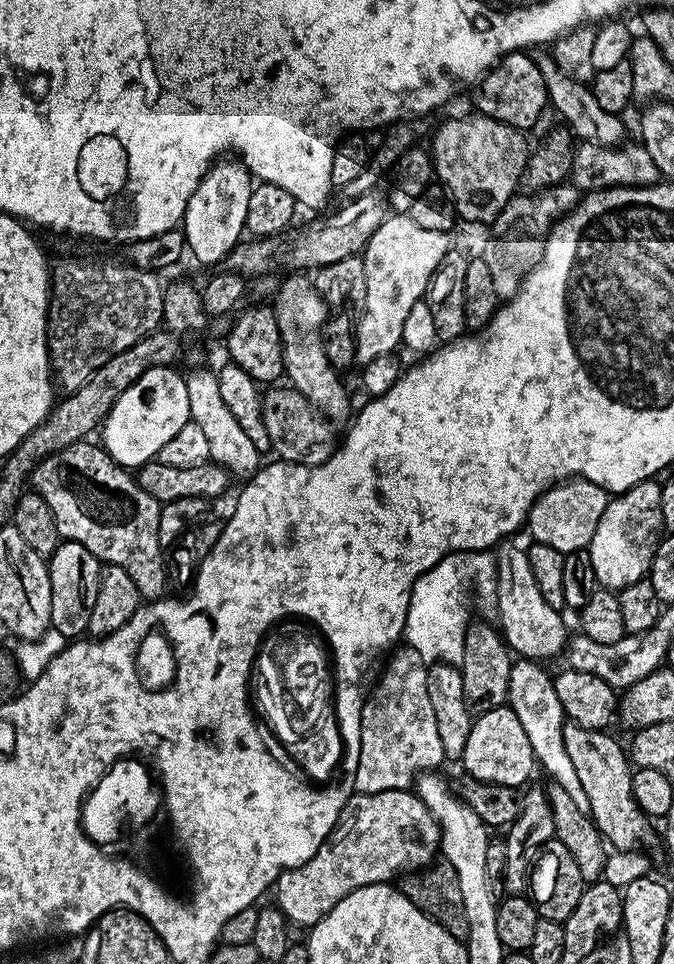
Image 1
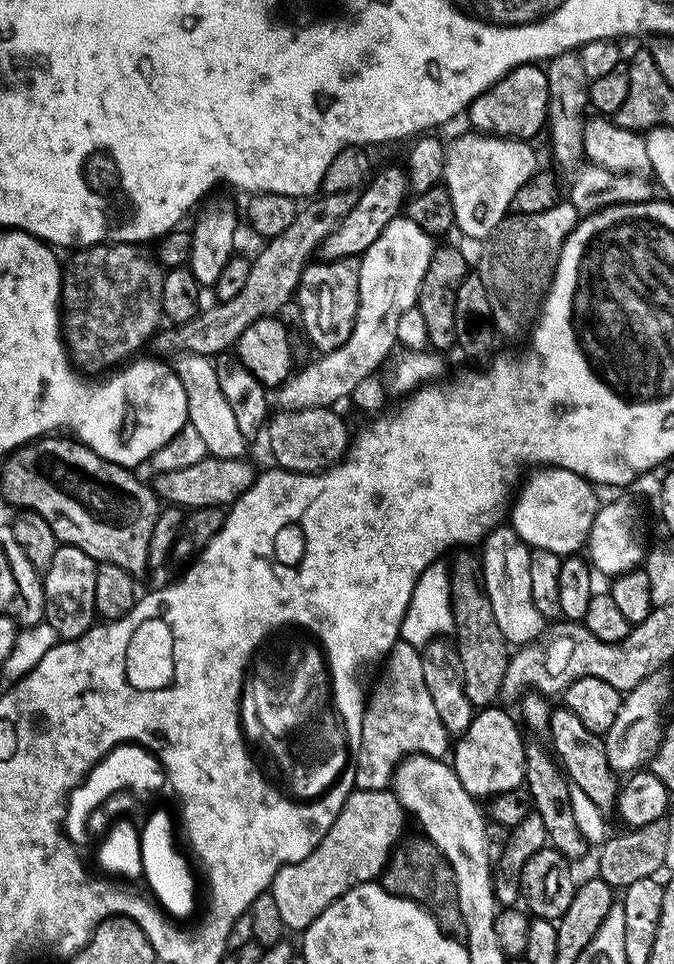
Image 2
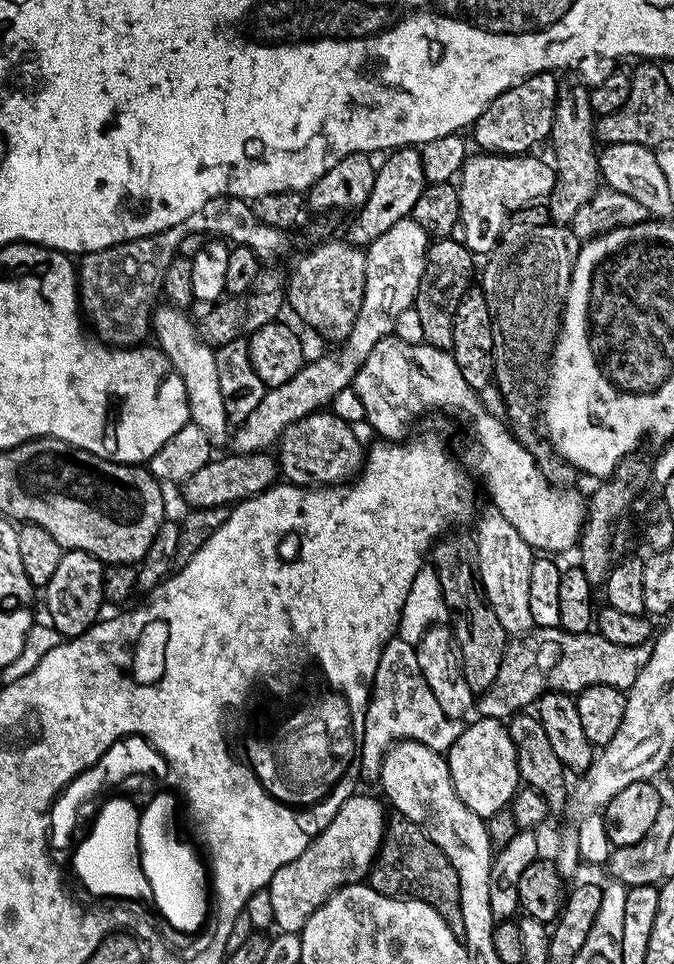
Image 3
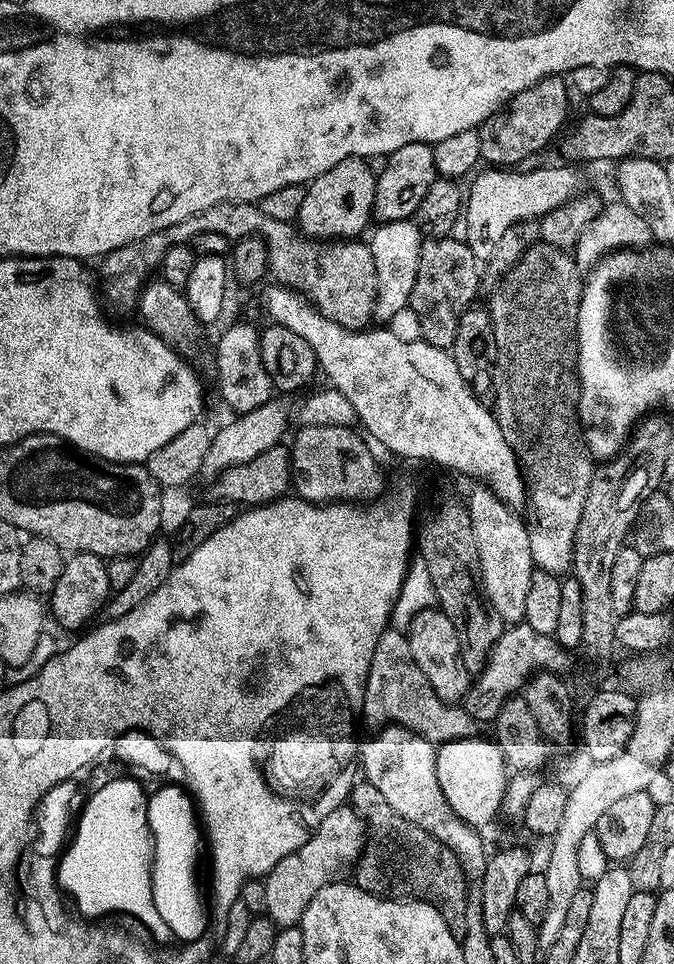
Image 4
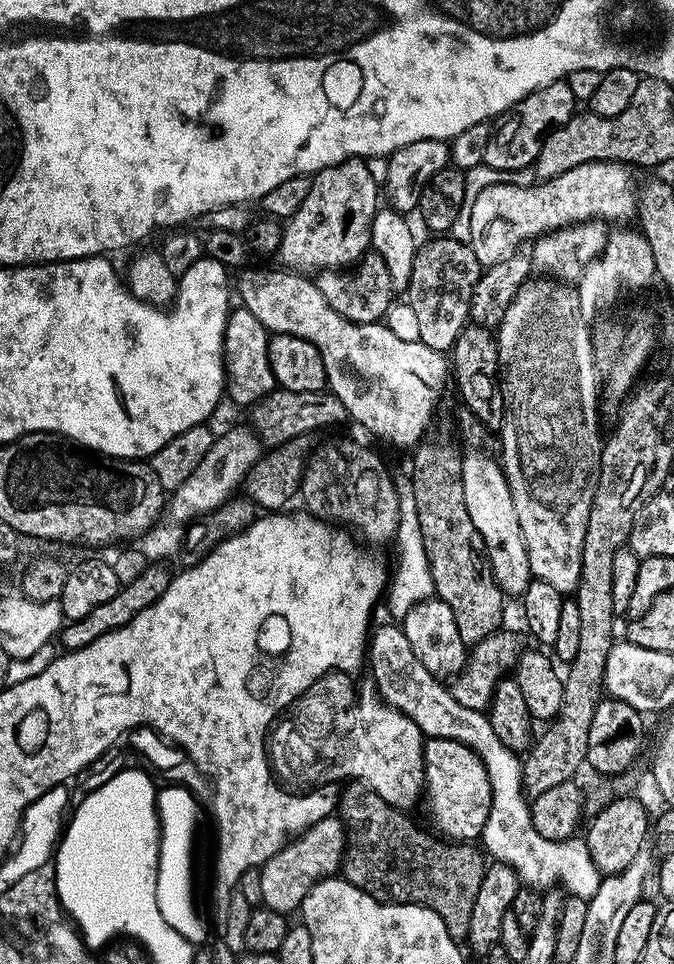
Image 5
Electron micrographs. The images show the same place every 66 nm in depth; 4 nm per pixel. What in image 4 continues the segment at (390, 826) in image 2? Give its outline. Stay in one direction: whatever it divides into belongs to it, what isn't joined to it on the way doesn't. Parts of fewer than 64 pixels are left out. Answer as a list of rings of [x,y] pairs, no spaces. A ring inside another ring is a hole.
[[[351,803],[344,804],[338,810],[330,810],[330,814],[326,814],[326,818],[322,818],[320,825],[313,828],[310,839],[301,848],[294,850],[294,854],[286,854],[286,858],[282,858],[282,862],[278,862],[278,866],[271,868],[267,876],[263,877],[262,881],[266,888],[265,913],[267,916],[280,928],[299,925],[310,898],[314,898],[314,894],[318,894],[318,890],[322,890],[326,886],[341,883],[347,877],[344,875],[347,872],[349,875],[355,869],[360,851],[364,848],[365,835],[364,819],[357,814]]]

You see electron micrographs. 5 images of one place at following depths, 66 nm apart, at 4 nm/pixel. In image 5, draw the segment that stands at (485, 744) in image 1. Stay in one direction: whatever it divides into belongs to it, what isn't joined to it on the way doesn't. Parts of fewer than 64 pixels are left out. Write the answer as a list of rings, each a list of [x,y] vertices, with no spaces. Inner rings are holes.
[[[429,739],[424,746],[424,787],[432,824],[441,837],[452,842],[476,842],[483,837],[486,822],[494,810],[494,784],[483,760],[473,748],[468,748],[457,740]]]

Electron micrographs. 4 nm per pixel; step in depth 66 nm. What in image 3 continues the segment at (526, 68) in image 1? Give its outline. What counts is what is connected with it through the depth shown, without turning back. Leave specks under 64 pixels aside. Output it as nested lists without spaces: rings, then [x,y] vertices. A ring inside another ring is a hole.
[[[539,72],[538,74],[534,74],[530,78],[526,78],[522,82],[518,82],[514,86],[510,86],[509,88],[506,89],[505,92],[502,94],[498,94],[498,98],[494,98],[494,102],[490,102],[490,106],[486,106],[486,110],[482,110],[482,114],[476,119],[474,127],[471,129],[470,136],[471,139],[474,141],[476,139],[476,144],[478,147],[477,149],[483,150],[485,153],[488,154],[499,154],[501,156],[519,156],[521,154],[528,154],[533,151],[532,148],[535,146],[535,144],[540,144],[549,139],[552,134],[552,123],[554,122],[554,106],[556,105],[556,82],[557,82],[557,77],[553,75],[552,72]]]

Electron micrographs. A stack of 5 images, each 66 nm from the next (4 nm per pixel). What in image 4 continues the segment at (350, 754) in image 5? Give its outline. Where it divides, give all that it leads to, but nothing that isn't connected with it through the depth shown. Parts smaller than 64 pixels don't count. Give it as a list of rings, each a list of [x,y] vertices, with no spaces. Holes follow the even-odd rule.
[[[390,724],[379,729],[380,736],[373,740],[365,739],[362,744],[362,776],[367,783],[378,786],[378,791],[386,798],[402,818],[414,822],[414,826],[422,826],[438,842],[442,842],[458,858],[464,867],[469,881],[479,881],[484,873],[486,851],[481,833],[471,828],[446,802],[446,794],[442,794],[442,786],[438,786],[438,770],[436,769],[437,745],[419,736],[400,724]]]

